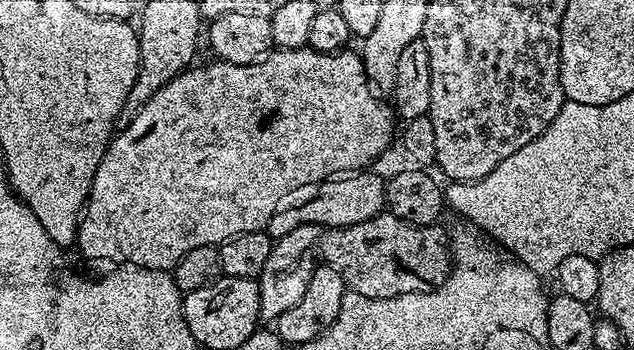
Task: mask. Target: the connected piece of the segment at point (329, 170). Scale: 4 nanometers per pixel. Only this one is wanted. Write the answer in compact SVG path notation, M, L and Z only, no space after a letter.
M307 46L302 48L276 48L267 56L254 61L253 64L231 64L225 60L216 60L204 64L201 68L189 66L179 72L174 79L166 82L154 98L136 111L136 116L123 125L108 142L108 148L98 162L94 182L90 186L88 202L76 230L76 244L88 260L113 260L116 266L135 266L138 268L175 269L180 257L198 246L219 246L224 241L238 234L263 232L267 229L270 218L285 203L284 195L300 188L303 184L315 186L321 180L349 172L367 169L391 144L398 132L398 120L394 108L374 91L364 69L364 57L359 51L341 50L338 52L316 52Z

